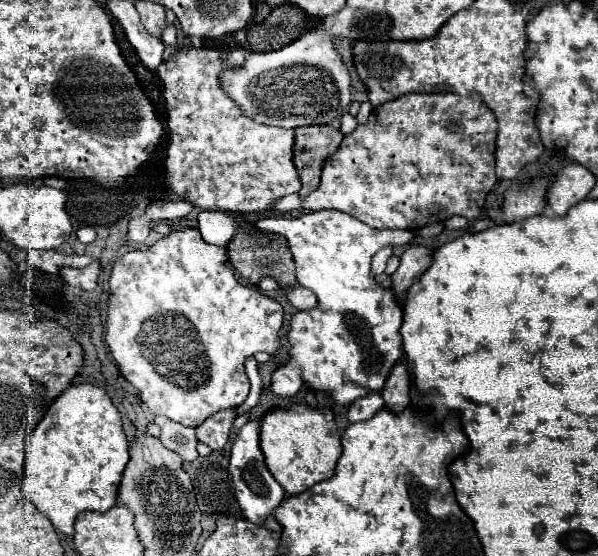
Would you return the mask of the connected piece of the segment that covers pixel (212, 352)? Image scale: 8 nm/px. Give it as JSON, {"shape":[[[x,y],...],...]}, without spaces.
{"shape":[[[186,227],[186,229],[176,229],[170,235],[158,239],[152,247],[148,247],[146,251],[128,251],[126,255],[122,255],[112,269],[112,277],[110,277],[110,287],[112,287],[112,295],[110,295],[110,309],[108,309],[108,321],[106,321],[106,343],[110,347],[110,353],[114,357],[114,361],[118,363],[122,375],[126,377],[128,383],[132,383],[134,387],[138,387],[138,395],[140,401],[154,413],[154,415],[164,415],[172,421],[178,421],[186,427],[198,427],[200,423],[204,423],[204,419],[208,419],[210,415],[214,415],[216,411],[226,411],[226,409],[234,409],[240,403],[244,403],[244,399],[248,397],[250,391],[250,381],[246,377],[246,359],[252,357],[256,351],[270,351],[270,355],[278,355],[282,351],[282,343],[278,337],[278,331],[282,327],[282,305],[272,301],[270,297],[260,295],[256,289],[238,283],[238,279],[234,277],[232,269],[228,265],[224,265],[228,261],[226,249],[224,247],[216,247],[210,243],[204,243],[202,235],[198,229],[194,227]]]}

